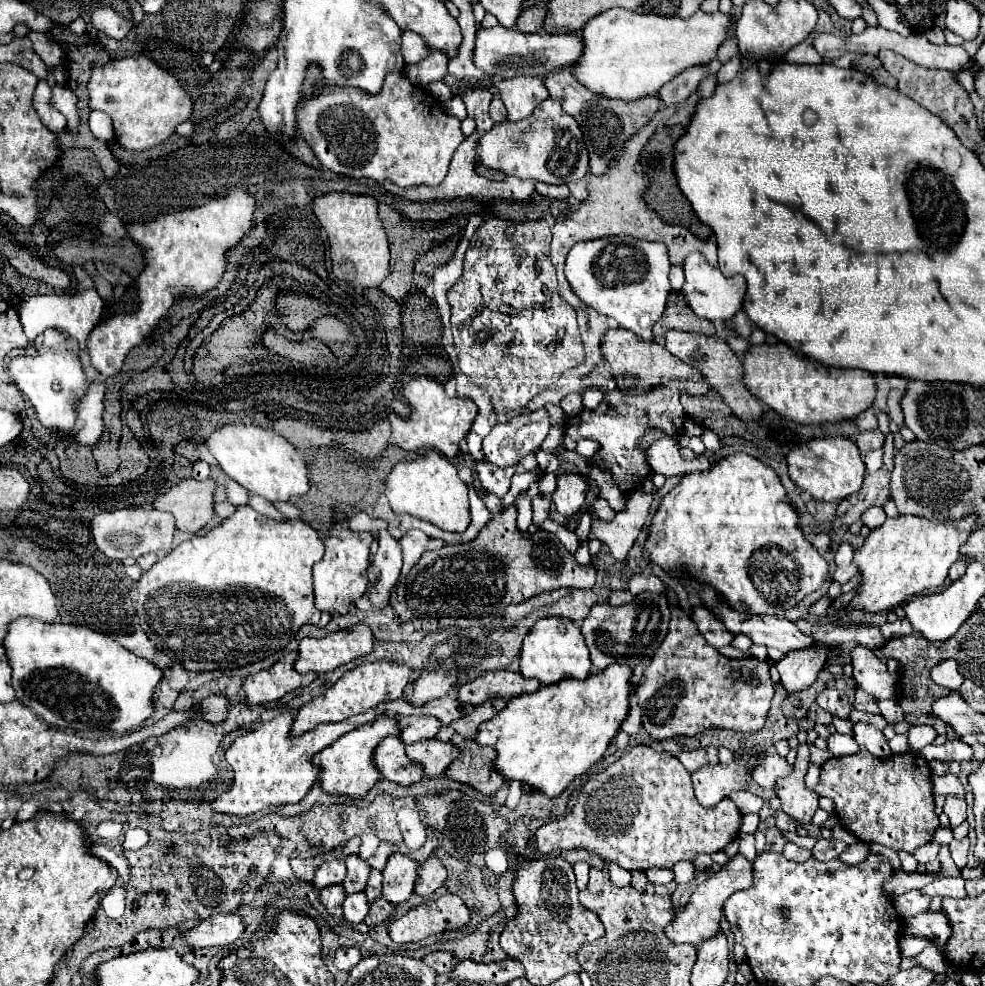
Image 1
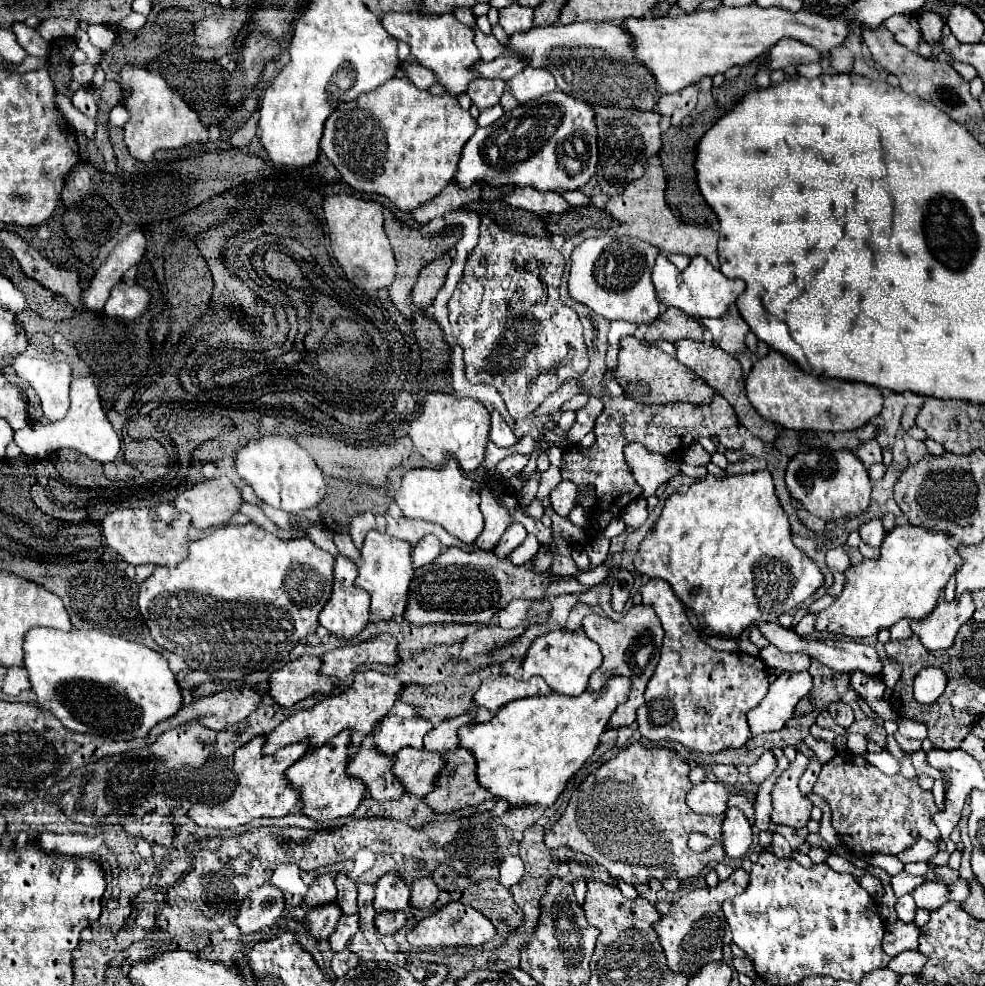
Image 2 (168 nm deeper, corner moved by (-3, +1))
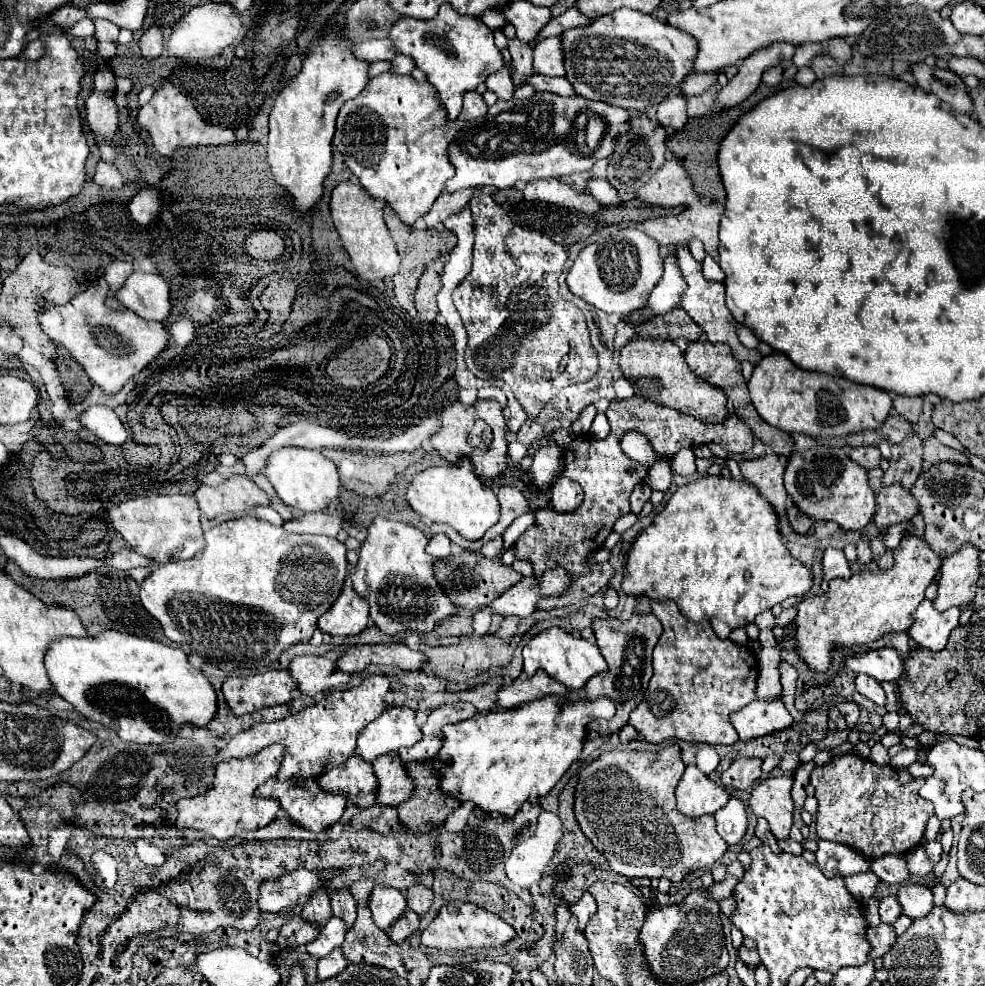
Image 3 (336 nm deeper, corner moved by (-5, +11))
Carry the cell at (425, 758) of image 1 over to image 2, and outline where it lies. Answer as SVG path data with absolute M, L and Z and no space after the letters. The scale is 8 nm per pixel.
M403 747L395 755L393 773L405 785L407 793L417 797L425 797L433 787L437 787L437 775L445 767L445 761L439 753L431 753L425 749L411 749Z

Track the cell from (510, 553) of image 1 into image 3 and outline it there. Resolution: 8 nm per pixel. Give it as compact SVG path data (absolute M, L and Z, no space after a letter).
M463 551L459 555L451 555L435 565L437 569L437 581L443 585L445 593L463 609L479 609L487 603L491 603L495 597L499 597L503 591L507 591L511 585L521 581L521 575L515 573L511 567L501 565L499 559L487 559L473 551Z

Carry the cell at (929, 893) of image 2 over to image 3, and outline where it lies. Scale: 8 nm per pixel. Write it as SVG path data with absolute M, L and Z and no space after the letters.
M907 881L901 885L897 893L897 901L901 905L901 913L911 921L925 917L933 909L933 893L923 883Z

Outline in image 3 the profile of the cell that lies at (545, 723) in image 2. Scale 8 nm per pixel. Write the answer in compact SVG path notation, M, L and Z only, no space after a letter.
M543 697L513 711L491 711L461 723L445 725L443 745L437 757L433 759L433 767L437 769L439 775L439 789L455 797L459 803L465 801L475 803L475 809L483 813L499 813L505 819L513 819L513 815L531 795L537 797L547 795L555 787L555 783L563 777L563 773L579 759L587 735L587 723L595 717L613 717L613 715L615 715L615 705L609 699L573 701L571 705L563 705L559 709L551 697Z

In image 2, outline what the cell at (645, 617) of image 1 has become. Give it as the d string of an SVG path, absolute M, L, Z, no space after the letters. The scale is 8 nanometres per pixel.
M649 605L631 607L629 613L621 621L613 621L609 617L601 617L601 615L591 613L583 619L583 631L587 633L589 639L593 639L601 647L601 653L603 653L601 667L589 679L589 691L599 691L609 681L609 677L613 677L613 675L633 677L633 695L629 695L625 707L621 707L621 717L609 719L609 727L631 725L635 721L635 713L637 713L639 705L645 703L643 691L645 691L645 687L647 687L647 683L649 683L649 679L657 667L659 651L663 645L665 631L661 627L661 621L657 619L657 613Z

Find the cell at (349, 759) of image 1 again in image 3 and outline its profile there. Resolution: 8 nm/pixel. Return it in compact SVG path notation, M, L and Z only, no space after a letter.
M271 777L263 785L259 785L259 789L255 791L255 797L277 799L281 803L281 809L285 809L285 813L289 815L293 825L309 829L309 831L315 831L315 833L331 827L333 823L337 823L341 813L343 813L343 809L345 809L345 803L347 803L345 795L321 791L317 779L289 779L289 781L281 783L275 777Z

